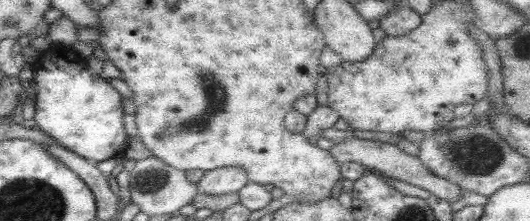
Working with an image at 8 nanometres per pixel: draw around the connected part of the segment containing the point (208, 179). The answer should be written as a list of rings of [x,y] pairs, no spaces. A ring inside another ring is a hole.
[[[220,167],[206,171],[197,183],[197,193],[210,196],[237,193],[246,185],[246,172],[239,167]]]

